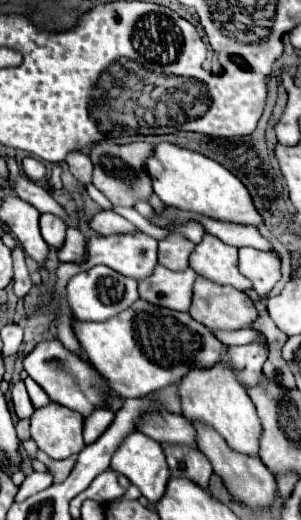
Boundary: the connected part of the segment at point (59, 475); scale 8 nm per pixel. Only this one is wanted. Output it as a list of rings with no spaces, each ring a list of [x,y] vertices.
[[[36,451],[34,455],[38,461],[42,461],[52,473],[54,473],[54,481],[64,481],[68,477],[68,473],[72,471],[74,463],[76,463],[76,455],[68,457],[68,459],[62,459],[62,461],[56,461],[56,459],[50,459],[46,453],[42,451]]]

